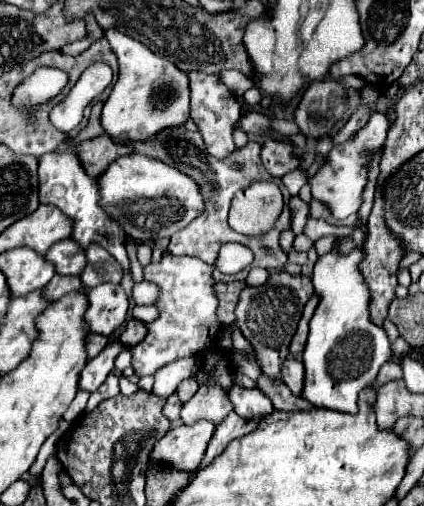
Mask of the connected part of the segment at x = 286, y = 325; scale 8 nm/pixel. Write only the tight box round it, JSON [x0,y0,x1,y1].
[236,272,314,382]

